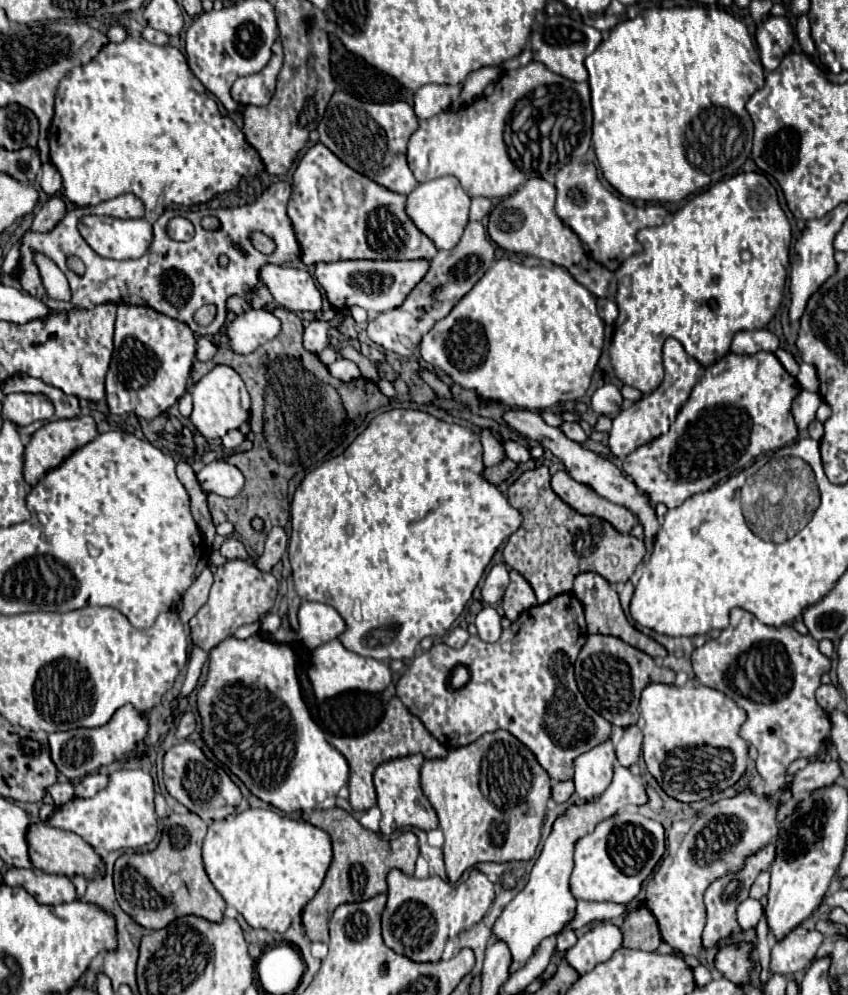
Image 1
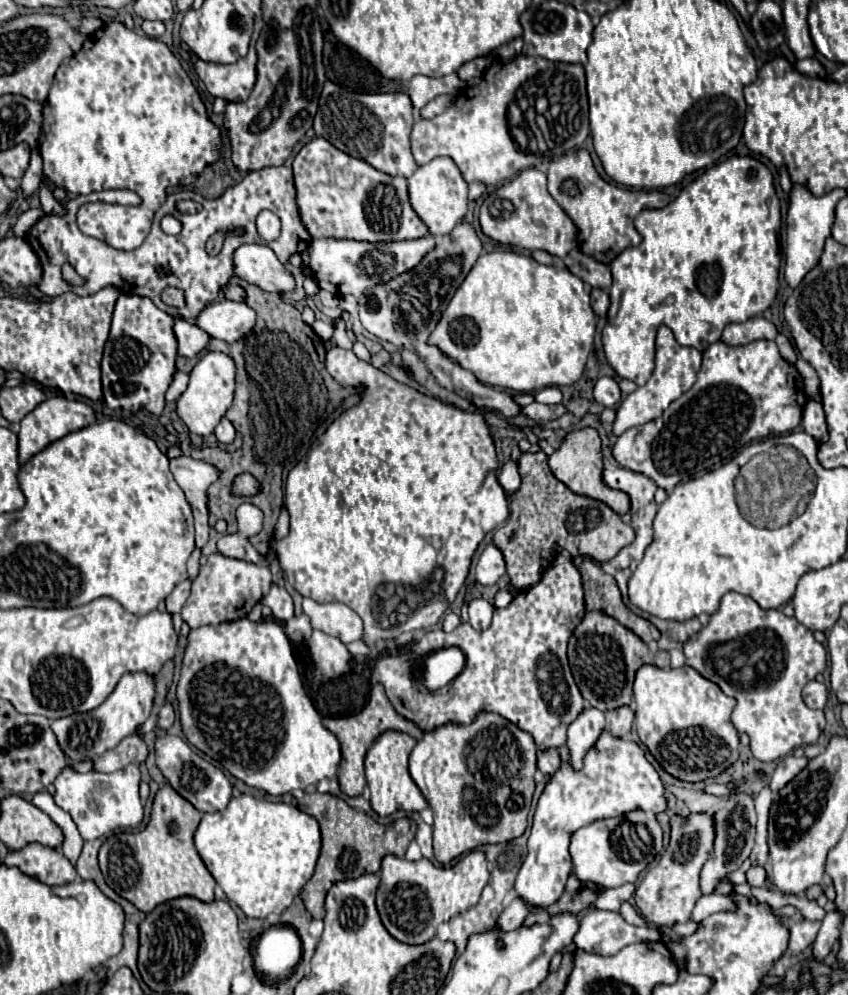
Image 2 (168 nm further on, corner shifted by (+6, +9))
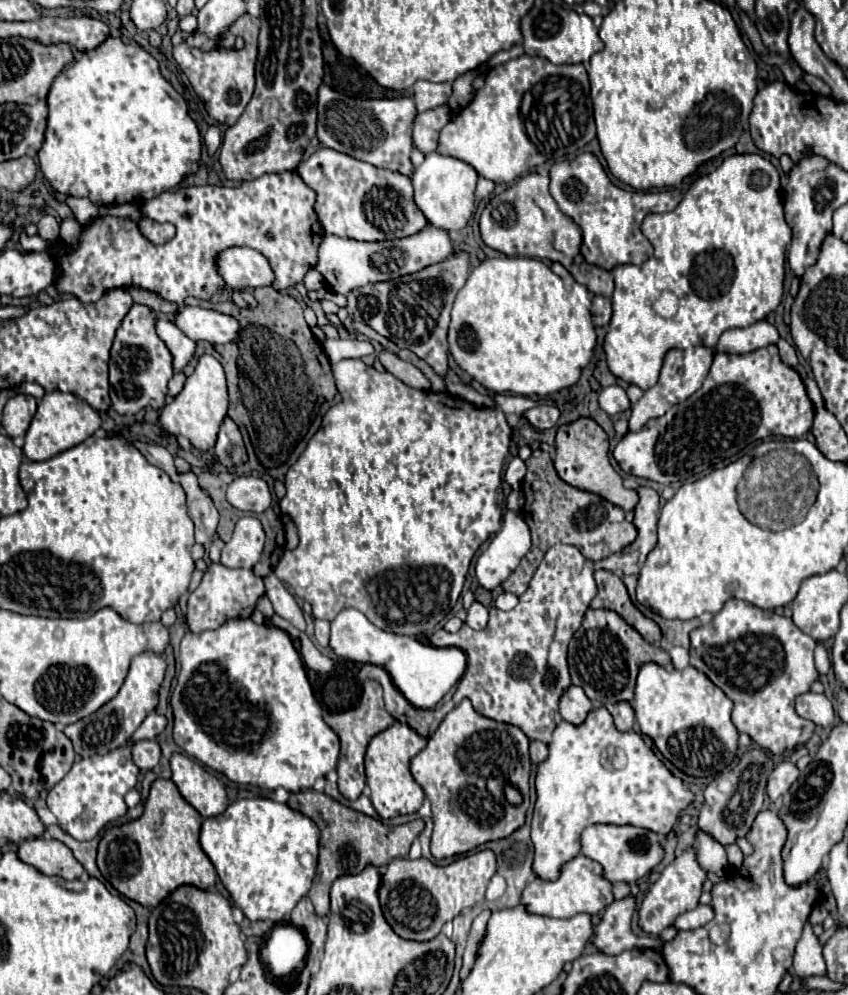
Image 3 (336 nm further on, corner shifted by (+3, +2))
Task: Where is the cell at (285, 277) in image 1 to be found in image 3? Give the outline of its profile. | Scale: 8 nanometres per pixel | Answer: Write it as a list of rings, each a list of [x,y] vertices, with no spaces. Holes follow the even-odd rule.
[[[228,247],[216,257],[216,269],[230,289],[262,287],[272,283],[272,269],[266,257],[250,247]]]

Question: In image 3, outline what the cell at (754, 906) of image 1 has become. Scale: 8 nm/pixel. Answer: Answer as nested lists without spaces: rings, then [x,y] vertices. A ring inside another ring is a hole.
[[[698,905],[696,909],[678,915],[676,921],[674,921],[674,927],[678,931],[692,931],[692,929],[698,929],[698,927],[706,925],[712,917],[714,917],[714,913],[708,905]]]

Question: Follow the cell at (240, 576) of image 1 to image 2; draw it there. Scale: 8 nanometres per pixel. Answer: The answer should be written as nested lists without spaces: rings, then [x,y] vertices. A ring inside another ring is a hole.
[[[215,552],[207,558],[207,564],[201,566],[199,576],[193,580],[191,596],[187,598],[181,610],[181,616],[191,626],[191,630],[207,624],[239,620],[239,618],[245,618],[251,612],[251,608],[269,590],[271,590],[271,570],[267,566],[257,566],[257,564],[229,558]]]

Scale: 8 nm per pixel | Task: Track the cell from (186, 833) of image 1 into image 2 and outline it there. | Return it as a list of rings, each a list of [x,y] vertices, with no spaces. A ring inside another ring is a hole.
[[[171,786],[161,788],[153,802],[151,820],[143,832],[119,832],[103,842],[99,850],[99,866],[109,888],[141,912],[151,912],[157,904],[183,896],[213,902],[215,880],[193,844],[193,834],[199,822],[201,812],[191,802],[181,798]]]

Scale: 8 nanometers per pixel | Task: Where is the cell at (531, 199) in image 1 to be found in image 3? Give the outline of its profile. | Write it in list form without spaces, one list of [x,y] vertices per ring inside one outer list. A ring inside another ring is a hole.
[[[538,173],[524,175],[518,183],[492,197],[480,215],[480,233],[482,241],[510,257],[526,255],[536,259],[558,261],[568,269],[572,263],[572,255],[576,255],[576,247],[582,243],[580,229],[572,219],[568,219],[548,193],[548,179]]]

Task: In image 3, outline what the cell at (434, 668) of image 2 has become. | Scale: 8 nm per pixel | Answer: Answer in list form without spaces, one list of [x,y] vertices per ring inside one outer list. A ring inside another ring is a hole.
[[[344,609],[332,621],[330,649],[338,657],[346,657],[356,663],[372,663],[386,669],[396,689],[418,709],[436,707],[438,701],[458,683],[466,669],[466,655],[458,647],[438,649],[432,645],[424,645],[414,637],[382,631],[356,609]]]

